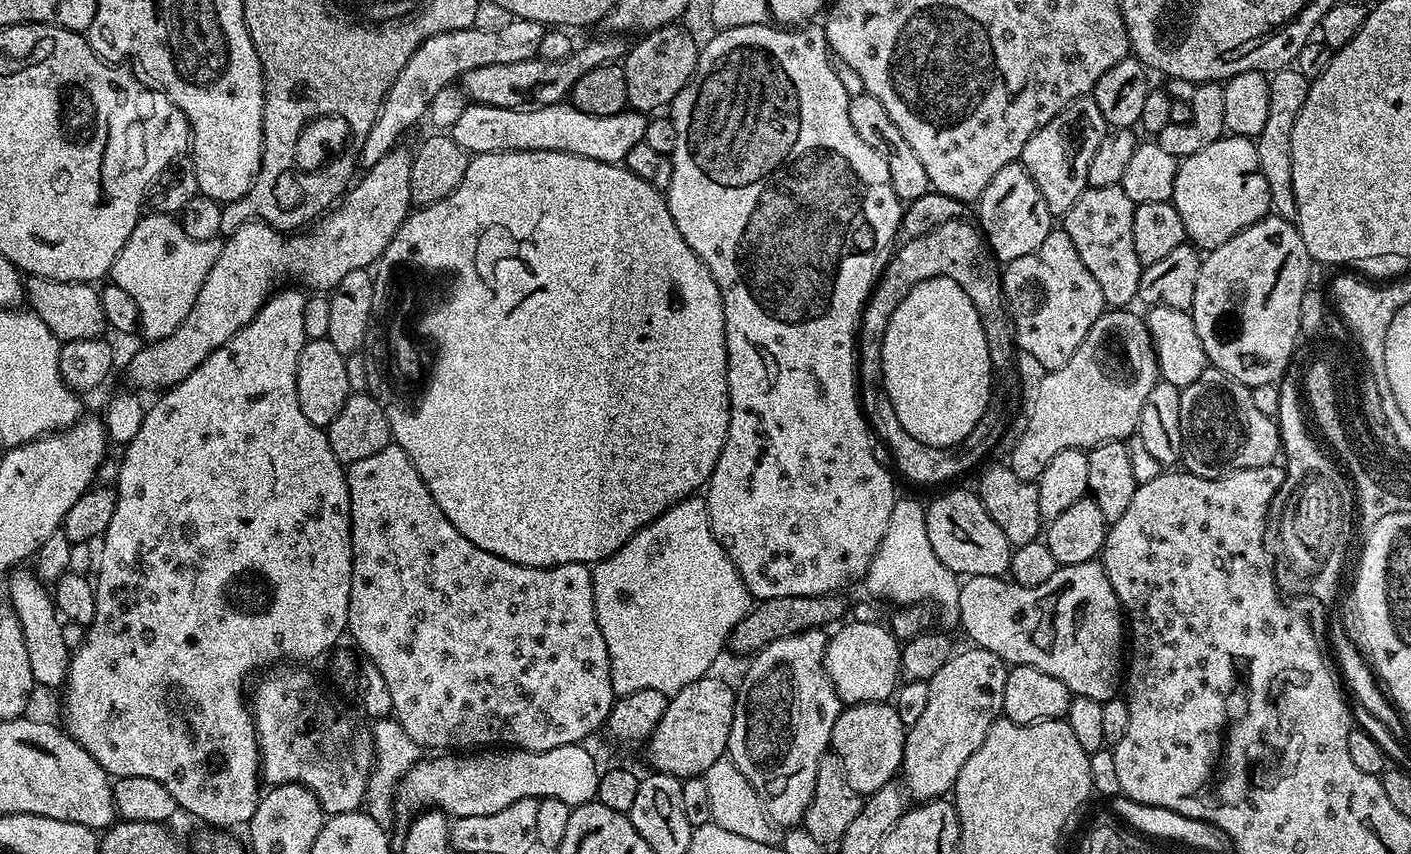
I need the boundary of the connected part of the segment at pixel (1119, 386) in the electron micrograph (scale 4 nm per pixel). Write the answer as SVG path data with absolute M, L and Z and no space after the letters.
M1105 310L1086 330L1086 338L1070 354L1070 362L1046 372L1037 397L1030 402L1024 433L1012 448L1010 467L1018 478L1039 481L1050 458L1064 448L1091 450L1111 440L1127 441L1139 429L1146 394L1160 380L1160 367L1148 321L1132 311Z

